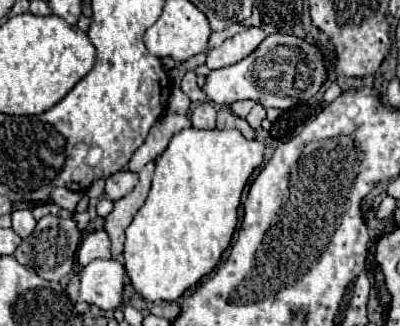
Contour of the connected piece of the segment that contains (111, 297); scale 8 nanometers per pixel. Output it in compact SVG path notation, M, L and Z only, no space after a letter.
M93 260L83 266L67 284L73 302L95 304L103 310L115 310L121 304L125 268L117 260Z

